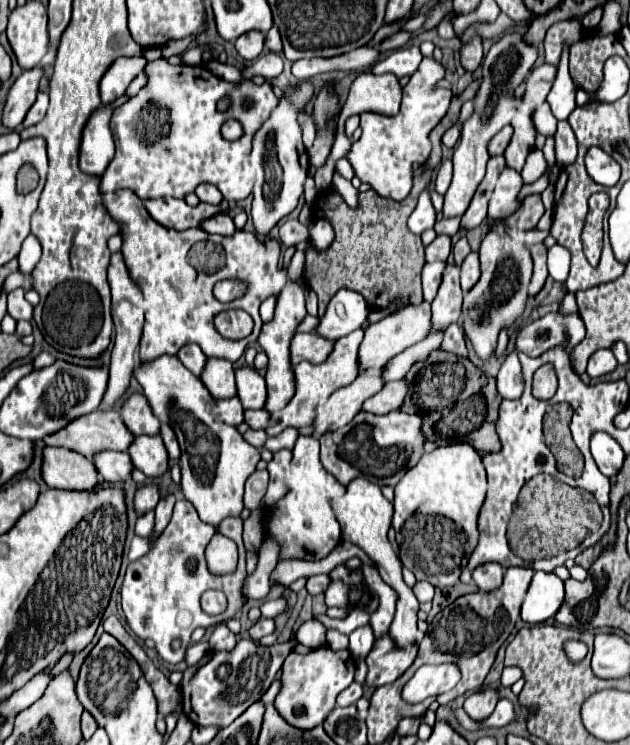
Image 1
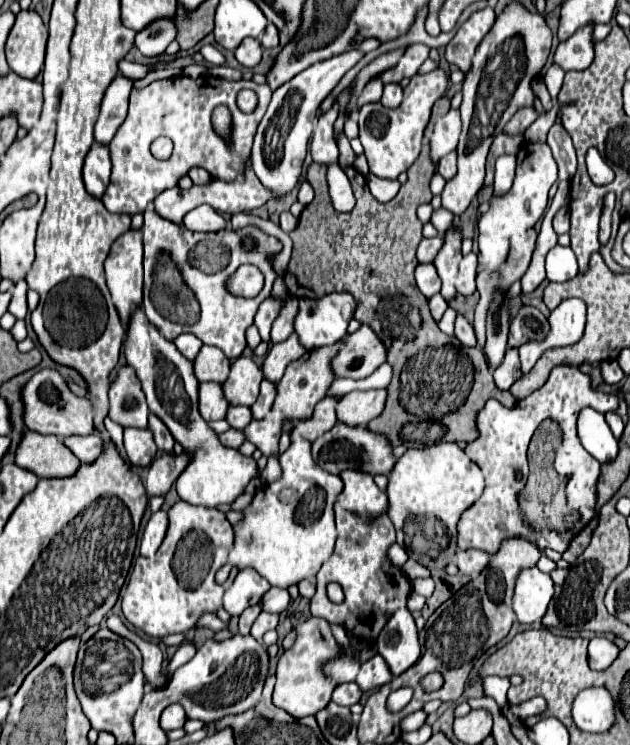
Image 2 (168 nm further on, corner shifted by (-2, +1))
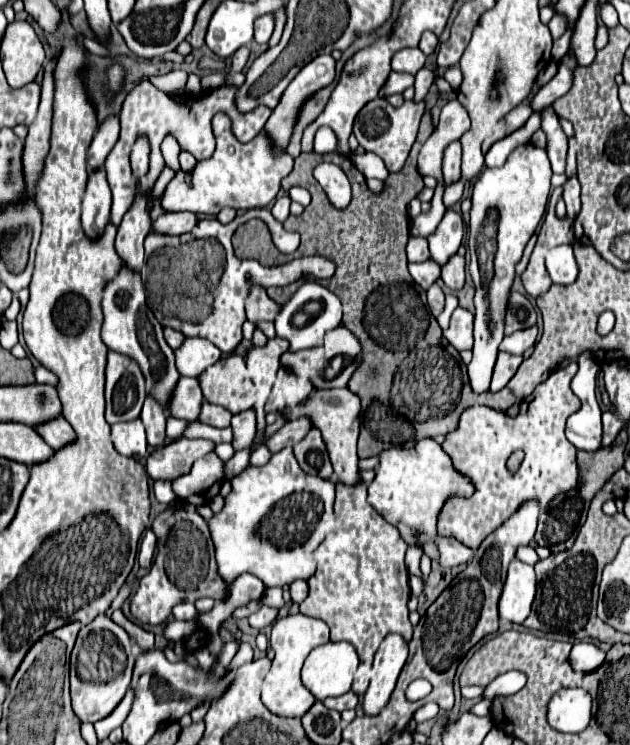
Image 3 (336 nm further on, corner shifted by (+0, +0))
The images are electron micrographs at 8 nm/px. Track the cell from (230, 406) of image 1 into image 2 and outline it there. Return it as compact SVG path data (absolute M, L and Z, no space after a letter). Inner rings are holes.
M215 383L199 385L199 409L205 421L219 421L227 417L229 401L225 399L221 385L215 385Z

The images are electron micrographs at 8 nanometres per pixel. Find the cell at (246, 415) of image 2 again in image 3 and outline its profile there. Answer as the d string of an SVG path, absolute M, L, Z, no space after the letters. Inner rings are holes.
M203 402L199 412L199 422L215 426L215 428L227 428L231 424L231 414L227 414L227 410L223 410L221 406Z

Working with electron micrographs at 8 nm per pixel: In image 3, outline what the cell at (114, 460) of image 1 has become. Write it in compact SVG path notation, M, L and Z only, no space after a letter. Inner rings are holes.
M53 418L53 420L47 420L43 424L37 424L35 426L35 432L53 448L53 450L59 450L59 446L65 446L67 442L71 442L71 438L75 438L71 426L67 426L67 420L65 418Z

